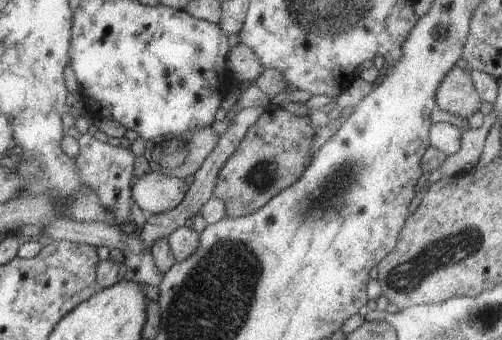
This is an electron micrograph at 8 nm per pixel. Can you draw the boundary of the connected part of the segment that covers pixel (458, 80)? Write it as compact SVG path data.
M453 66L444 75L434 95L438 109L458 118L467 118L478 109L485 109L481 103L469 71Z

